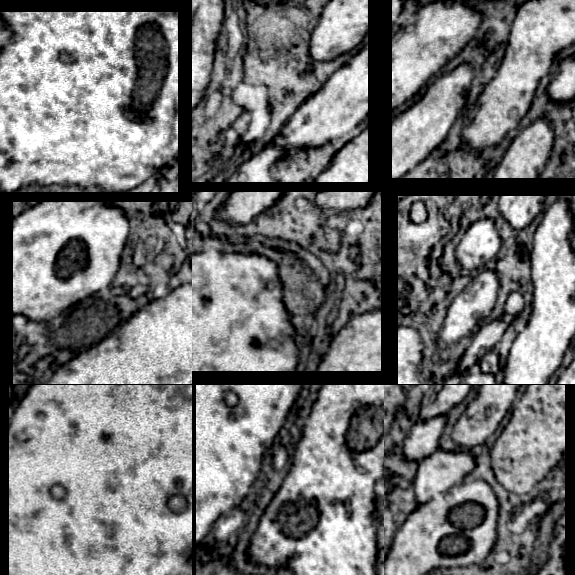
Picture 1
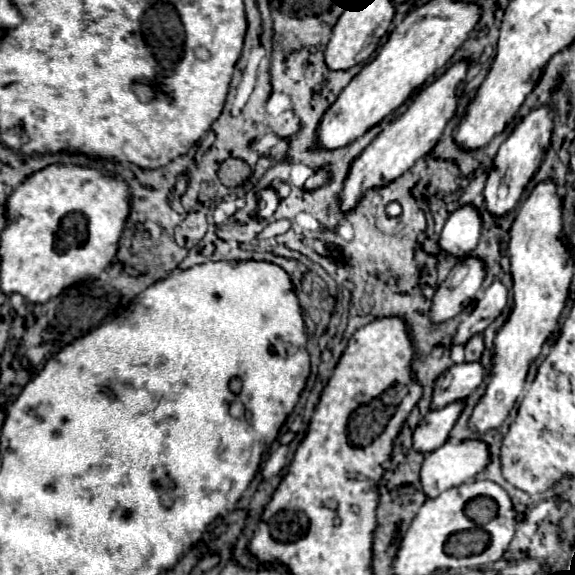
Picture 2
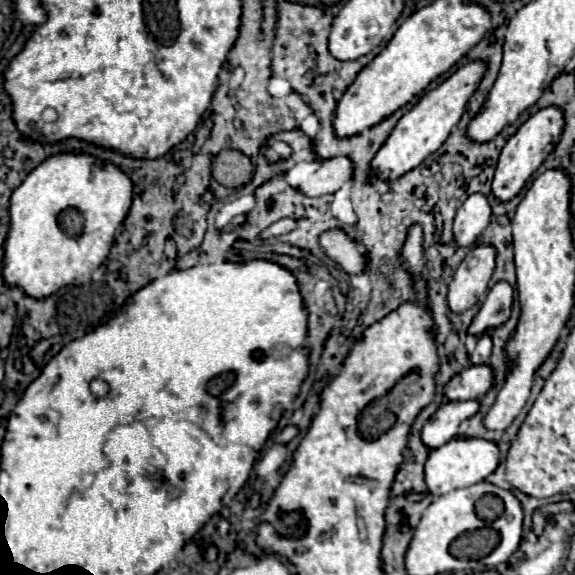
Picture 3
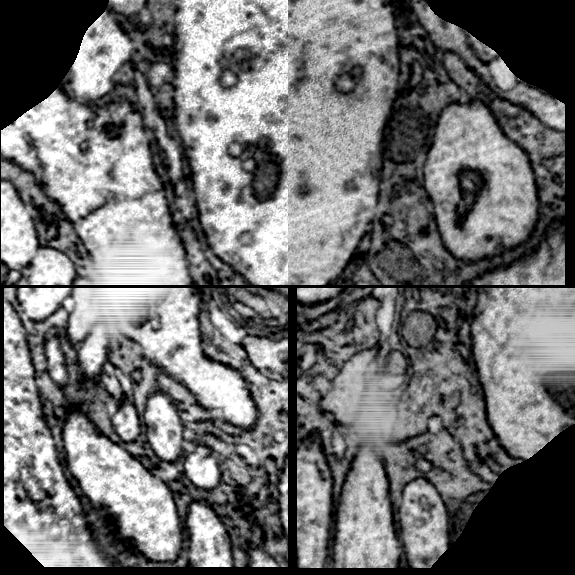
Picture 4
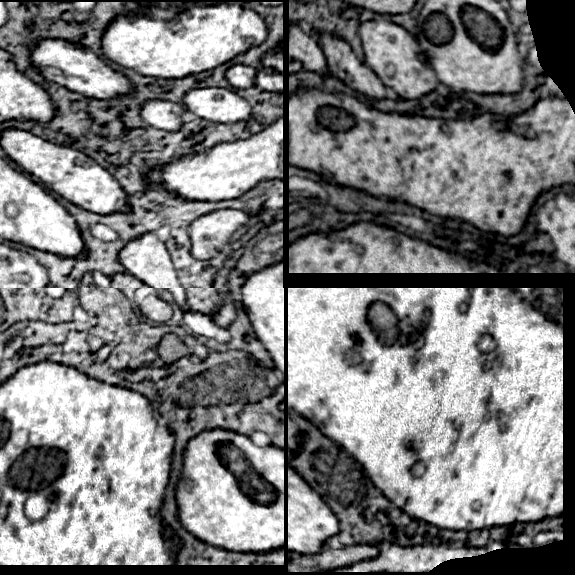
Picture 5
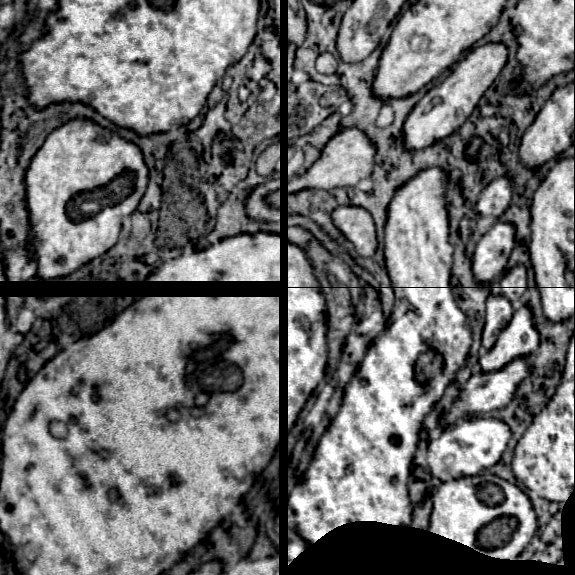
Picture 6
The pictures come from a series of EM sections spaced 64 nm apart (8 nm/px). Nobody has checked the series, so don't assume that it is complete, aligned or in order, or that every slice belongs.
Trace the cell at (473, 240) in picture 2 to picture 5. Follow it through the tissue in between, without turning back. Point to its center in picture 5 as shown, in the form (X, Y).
(164, 113)

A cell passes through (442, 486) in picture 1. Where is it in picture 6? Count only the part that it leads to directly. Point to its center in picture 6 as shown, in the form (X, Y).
(470, 446)

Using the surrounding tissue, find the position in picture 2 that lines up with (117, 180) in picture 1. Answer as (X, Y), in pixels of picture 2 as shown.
(133, 165)

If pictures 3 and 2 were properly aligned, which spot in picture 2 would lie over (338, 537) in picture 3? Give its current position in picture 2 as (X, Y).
(337, 535)

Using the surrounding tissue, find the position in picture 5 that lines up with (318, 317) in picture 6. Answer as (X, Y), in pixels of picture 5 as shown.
(318, 233)

